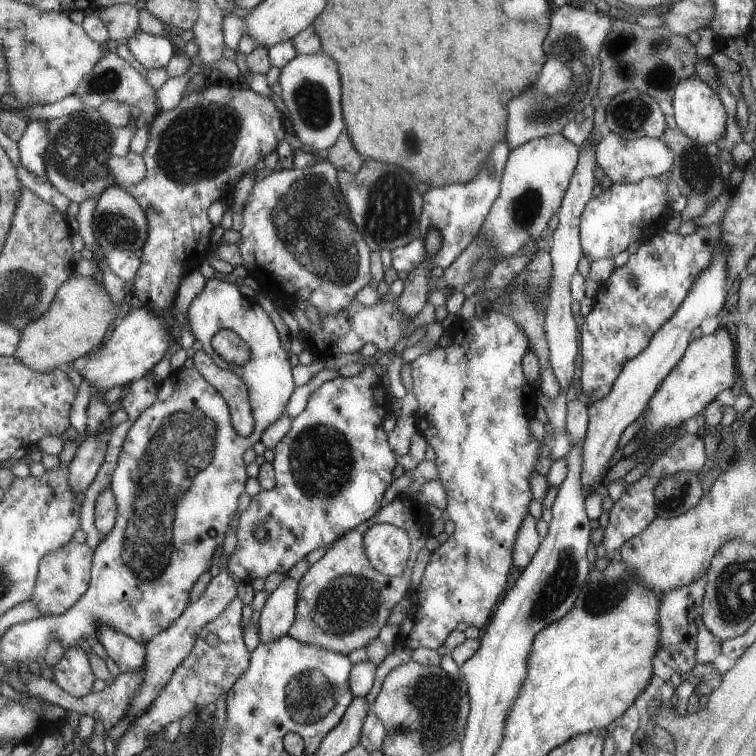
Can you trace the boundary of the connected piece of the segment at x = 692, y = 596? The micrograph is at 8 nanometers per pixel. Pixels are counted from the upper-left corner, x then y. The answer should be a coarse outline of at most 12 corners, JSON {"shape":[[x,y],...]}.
{"shape":[[706,578],[661,596],[655,652],[681,675],[697,665]]}

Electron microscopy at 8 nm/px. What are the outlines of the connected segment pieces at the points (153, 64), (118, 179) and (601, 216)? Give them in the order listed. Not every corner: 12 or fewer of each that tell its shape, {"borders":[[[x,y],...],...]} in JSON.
{"borders":[[[140,30],[127,40],[132,56],[148,70],[176,56],[169,36]],[[143,155],[109,160],[114,183],[128,188],[147,176]],[[656,177],[614,183],[588,202],[590,262],[668,230],[672,194]]]}

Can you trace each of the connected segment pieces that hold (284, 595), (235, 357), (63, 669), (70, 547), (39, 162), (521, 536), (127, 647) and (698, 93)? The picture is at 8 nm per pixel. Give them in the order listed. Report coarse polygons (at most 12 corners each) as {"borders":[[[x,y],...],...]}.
{"borders":[[[286,574],[257,624],[260,644],[289,634],[298,581]],[[230,329],[214,334],[211,345],[226,362],[244,366],[248,343]],[[66,649],[52,670],[54,682],[73,697],[93,692],[88,658]],[[68,543],[42,558],[29,598],[64,614],[91,584],[92,550]],[[45,121],[27,123],[18,140],[21,165],[46,179],[44,152]],[[526,515],[514,543],[514,566],[529,565],[543,538]],[[100,626],[98,643],[121,673],[145,666],[145,645]],[[698,77],[679,82],[678,130],[703,145],[726,131],[726,110]]]}

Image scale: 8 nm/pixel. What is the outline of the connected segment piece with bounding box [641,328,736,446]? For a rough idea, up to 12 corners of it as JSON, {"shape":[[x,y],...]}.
{"shape":[[724,328],[688,345],[642,427],[649,443],[736,382]]}

